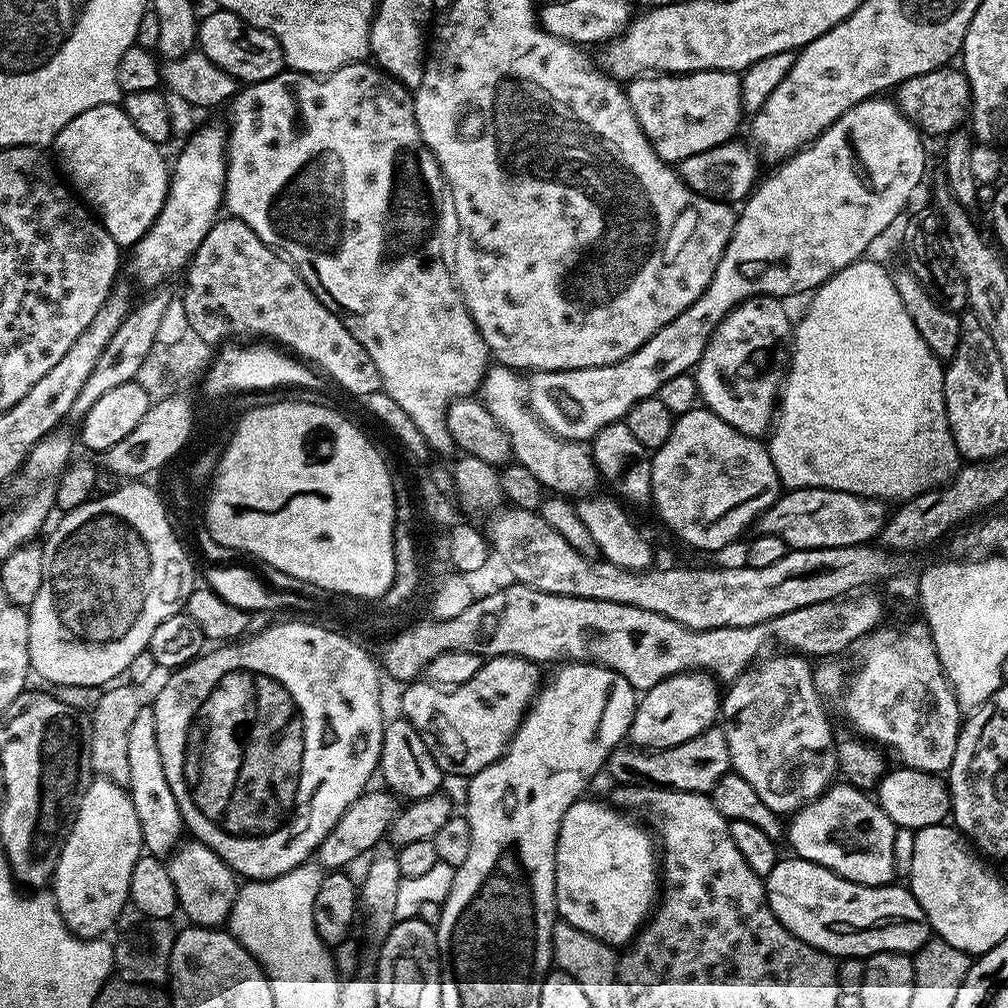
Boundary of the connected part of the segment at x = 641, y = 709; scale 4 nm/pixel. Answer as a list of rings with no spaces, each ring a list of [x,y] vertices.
[[[683,672],[658,682],[636,701],[636,713],[627,739],[637,748],[659,750],[690,742],[713,727],[722,712],[722,688],[715,676],[706,672]]]

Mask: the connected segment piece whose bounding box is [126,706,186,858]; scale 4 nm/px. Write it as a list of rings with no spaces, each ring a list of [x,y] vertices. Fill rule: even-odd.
[[[141,706],[130,726],[129,757],[130,778],[126,787],[128,797],[134,802],[134,814],[138,814],[138,826],[142,826],[142,842],[147,855],[167,858],[180,843],[186,829],[174,792],[166,782],[166,772],[162,770],[162,756],[158,754],[158,736],[151,707]]]

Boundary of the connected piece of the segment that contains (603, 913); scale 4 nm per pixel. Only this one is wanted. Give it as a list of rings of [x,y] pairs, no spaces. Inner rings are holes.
[[[588,799],[574,801],[560,823],[556,839],[556,911],[563,923],[598,938],[603,944],[627,946],[644,927],[658,900],[658,848],[639,823],[631,824],[627,815],[607,803]]]

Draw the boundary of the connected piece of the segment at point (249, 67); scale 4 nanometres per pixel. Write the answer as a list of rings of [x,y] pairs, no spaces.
[[[215,10],[208,17],[199,21],[196,29],[196,43],[198,51],[206,58],[221,67],[228,75],[232,75],[236,81],[245,85],[257,84],[266,78],[274,78],[279,72],[285,71],[284,51],[274,38],[266,30],[258,30],[258,26],[250,26],[238,14]]]

